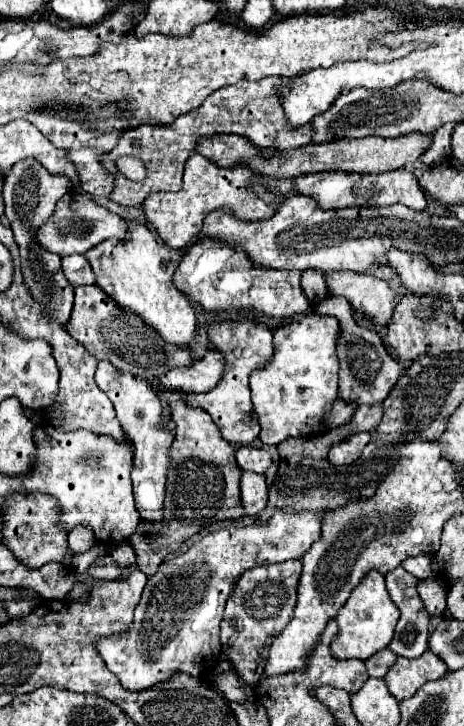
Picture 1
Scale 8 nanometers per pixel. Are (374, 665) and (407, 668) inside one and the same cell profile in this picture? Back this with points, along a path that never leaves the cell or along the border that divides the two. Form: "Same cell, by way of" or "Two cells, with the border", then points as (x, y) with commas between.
Two cells, with the border (384, 679), (385, 675), (387, 675), (387, 673), (389, 672), (389, 669), (392, 669), (393, 665), (397, 662), (398, 657)

